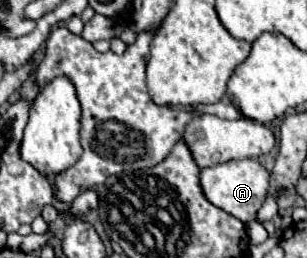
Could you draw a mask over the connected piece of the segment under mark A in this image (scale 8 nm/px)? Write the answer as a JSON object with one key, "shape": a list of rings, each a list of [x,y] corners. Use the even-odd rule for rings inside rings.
{"shape":[[[241,159],[241,161],[225,161],[213,167],[205,167],[199,173],[199,185],[203,189],[203,195],[207,201],[211,201],[215,207],[227,211],[229,215],[241,219],[243,223],[251,223],[263,205],[263,199],[267,197],[269,189],[269,173],[267,169],[255,161],[255,159]]]}

